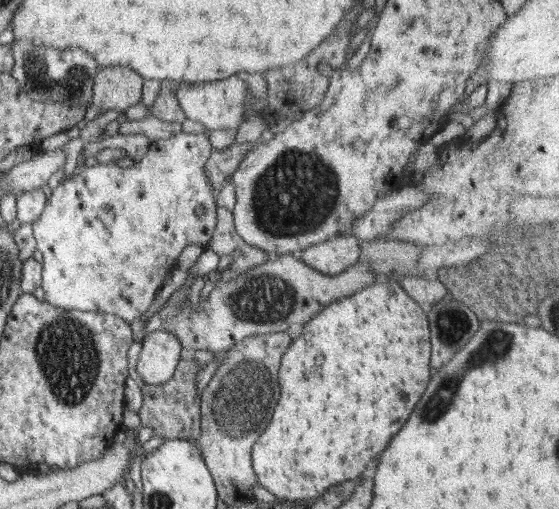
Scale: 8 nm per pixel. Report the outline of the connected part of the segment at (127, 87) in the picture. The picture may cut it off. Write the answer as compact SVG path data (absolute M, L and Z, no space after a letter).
M106 66L99 69L92 88L92 104L85 121L92 121L107 110L124 112L140 102L145 80L128 66Z

